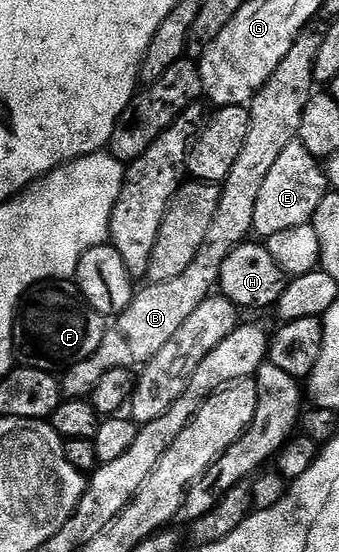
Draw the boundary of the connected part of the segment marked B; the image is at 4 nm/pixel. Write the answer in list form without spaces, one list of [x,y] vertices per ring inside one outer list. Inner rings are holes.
[[[310,34],[299,35],[298,40],[292,45],[292,49],[288,49],[284,61],[280,61],[280,65],[276,65],[276,73],[272,73],[270,80],[250,100],[248,104],[250,124],[248,125],[248,137],[244,141],[244,149],[240,149],[240,157],[236,157],[236,165],[232,165],[232,173],[228,173],[225,183],[221,184],[222,196],[218,202],[216,217],[212,221],[211,227],[208,228],[208,237],[204,237],[204,245],[200,245],[200,253],[196,253],[196,257],[192,257],[192,265],[188,265],[188,269],[184,269],[184,273],[180,273],[180,277],[172,277],[172,281],[164,281],[163,283],[150,283],[143,291],[141,288],[135,294],[128,309],[124,309],[124,313],[117,315],[113,322],[107,326],[104,341],[100,341],[100,349],[96,349],[96,353],[92,353],[92,357],[84,357],[84,361],[66,368],[60,379],[65,398],[87,398],[92,393],[92,389],[96,389],[96,384],[100,382],[100,377],[104,377],[104,373],[121,367],[141,369],[148,361],[152,361],[152,357],[156,357],[156,353],[160,353],[160,349],[164,349],[165,343],[179,331],[180,325],[184,325],[184,321],[188,321],[188,317],[192,317],[193,311],[218,287],[220,269],[224,265],[228,253],[232,253],[234,247],[240,246],[241,243],[245,243],[251,238],[254,229],[254,214],[256,213],[256,197],[260,197],[260,185],[264,185],[264,177],[268,177],[272,165],[276,165],[276,157],[280,157],[284,145],[295,142],[302,114],[316,87],[314,66],[316,65],[316,53],[320,53],[322,35]]]

